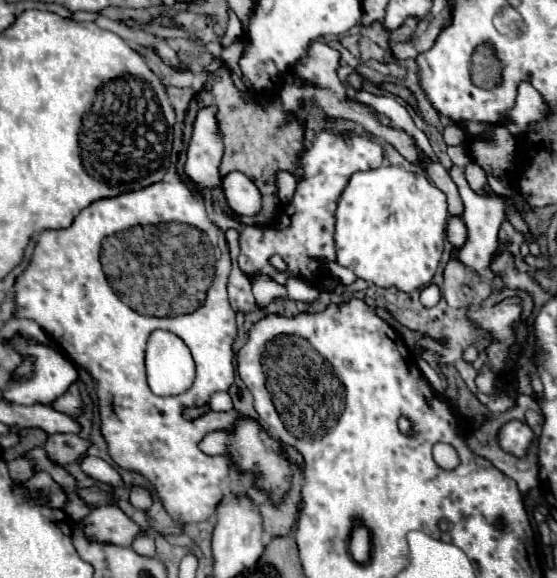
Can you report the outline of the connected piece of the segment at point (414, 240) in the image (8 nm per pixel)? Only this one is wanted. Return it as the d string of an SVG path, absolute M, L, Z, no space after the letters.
M384 153L384 163L379 168L374 168L374 170L366 170L366 172L356 172L356 174L352 174L352 178L350 178L350 182L348 182L348 186L344 188L344 192L342 192L342 196L340 196L340 200L338 200L337 209L336 209L336 234L334 234L334 240L336 240L336 254L338 254L338 264L340 266L346 266L346 268L350 268L358 278L362 278L362 280L366 280L366 282L372 282L372 284L376 284L376 286L380 286L380 288L396 288L396 290L400 290L400 292L414 292L414 290L418 290L418 288L424 288L424 286L428 286L430 282L432 282L432 276L436 274L436 268L438 268L438 264L440 264L440 258L442 258L442 244L444 244L444 226L446 226L446 220L448 220L448 208L446 208L446 196L428 180L428 176L426 174L417 174L417 170L413 170L410 172L403 168L400 165L392 165L388 162L388 159L385 158Z

